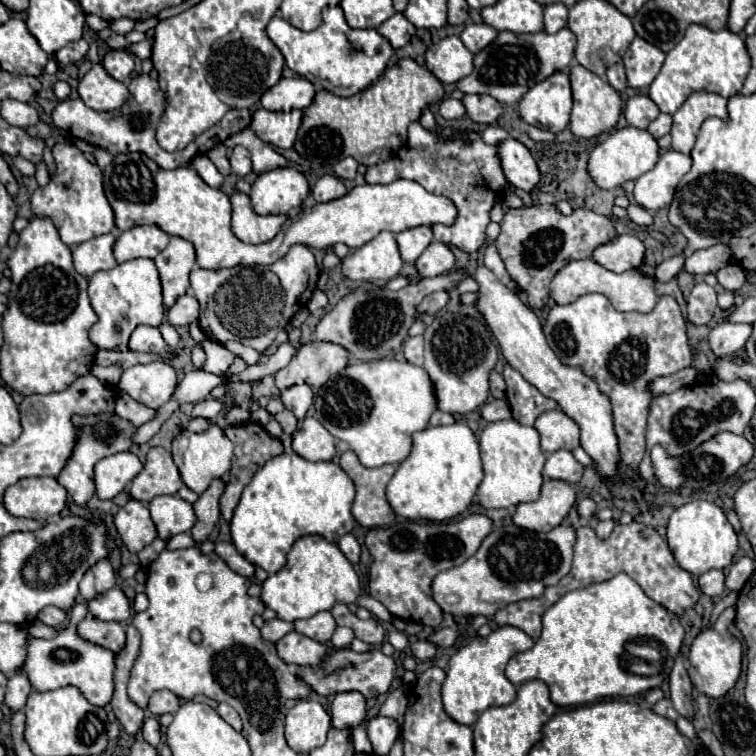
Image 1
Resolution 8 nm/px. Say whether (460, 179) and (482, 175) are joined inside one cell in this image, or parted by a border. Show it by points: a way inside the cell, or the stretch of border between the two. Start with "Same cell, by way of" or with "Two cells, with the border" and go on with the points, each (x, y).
Same cell, by way of (471, 179)

